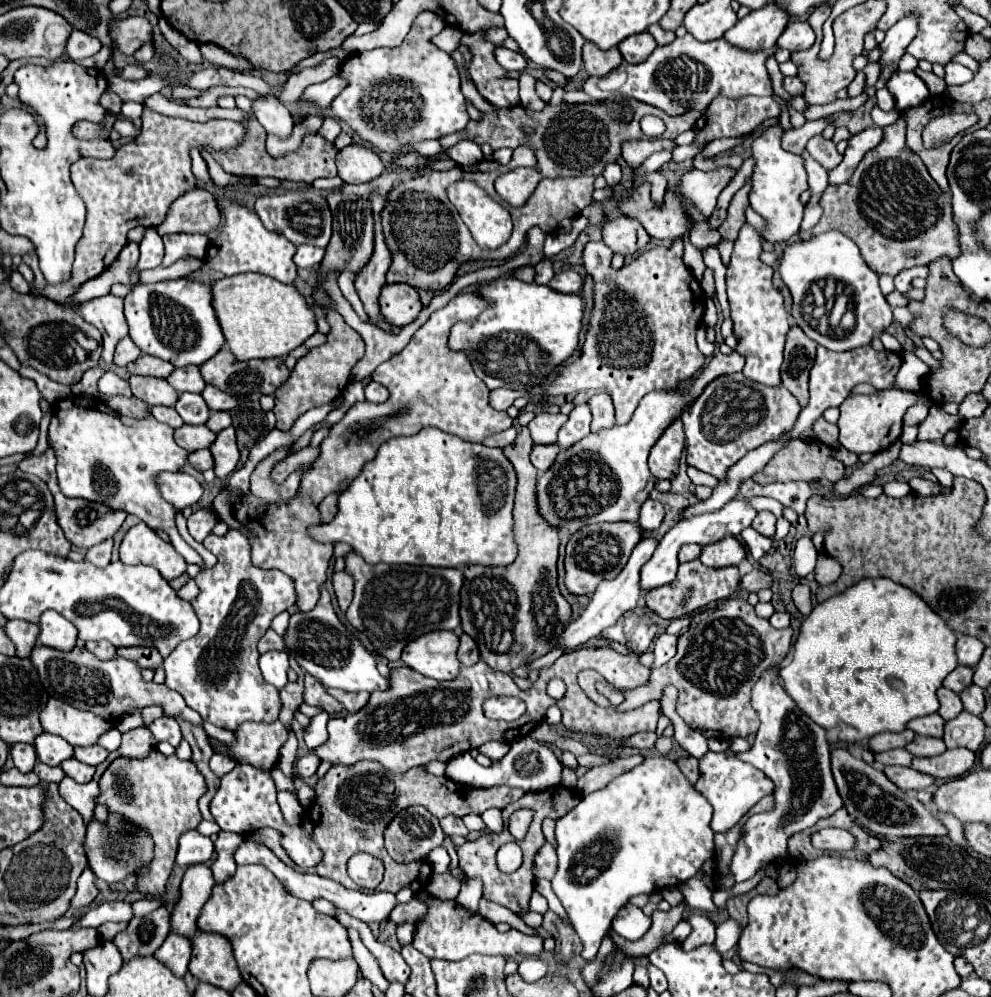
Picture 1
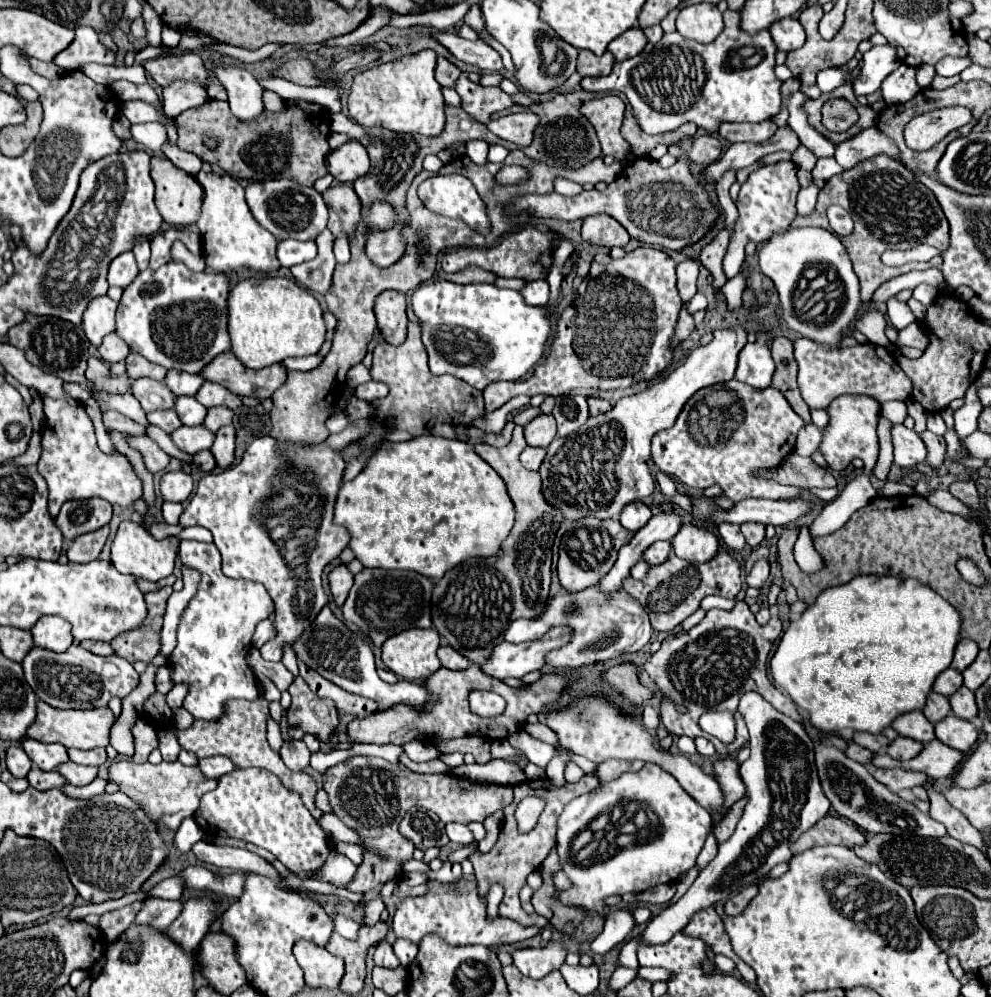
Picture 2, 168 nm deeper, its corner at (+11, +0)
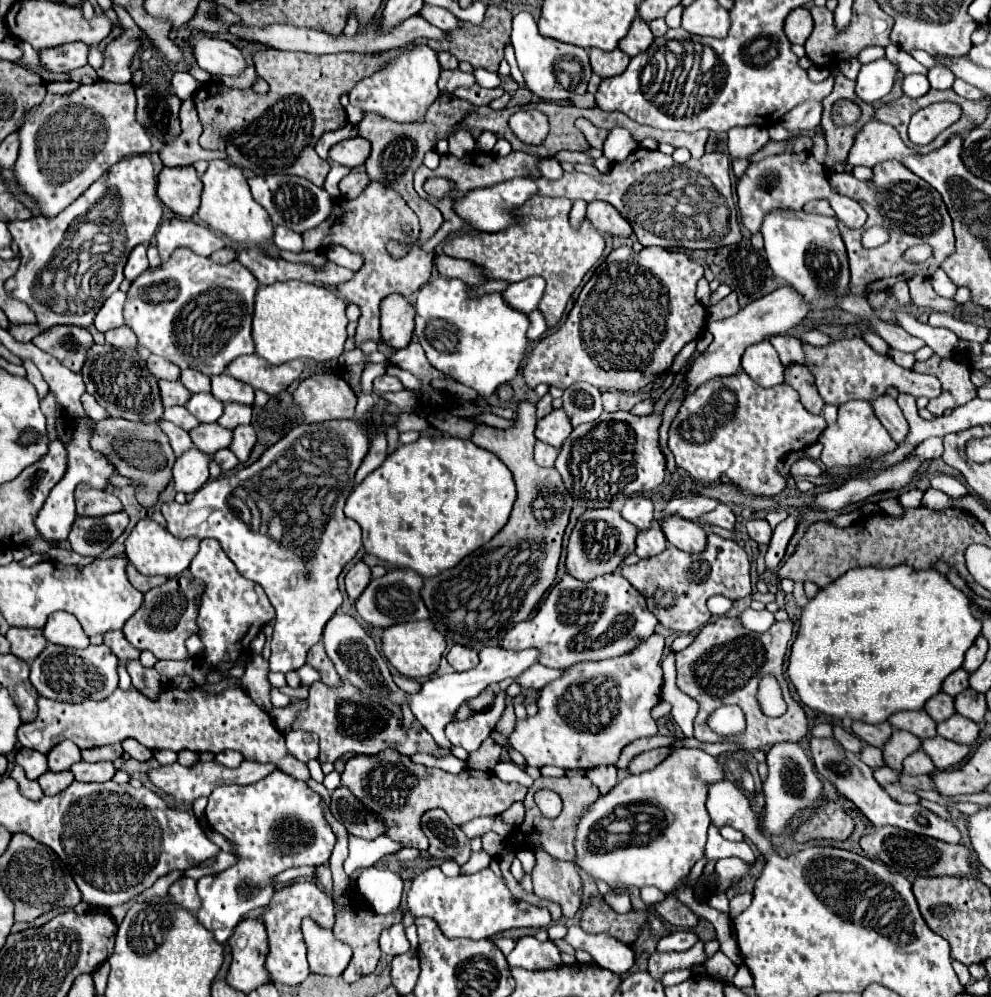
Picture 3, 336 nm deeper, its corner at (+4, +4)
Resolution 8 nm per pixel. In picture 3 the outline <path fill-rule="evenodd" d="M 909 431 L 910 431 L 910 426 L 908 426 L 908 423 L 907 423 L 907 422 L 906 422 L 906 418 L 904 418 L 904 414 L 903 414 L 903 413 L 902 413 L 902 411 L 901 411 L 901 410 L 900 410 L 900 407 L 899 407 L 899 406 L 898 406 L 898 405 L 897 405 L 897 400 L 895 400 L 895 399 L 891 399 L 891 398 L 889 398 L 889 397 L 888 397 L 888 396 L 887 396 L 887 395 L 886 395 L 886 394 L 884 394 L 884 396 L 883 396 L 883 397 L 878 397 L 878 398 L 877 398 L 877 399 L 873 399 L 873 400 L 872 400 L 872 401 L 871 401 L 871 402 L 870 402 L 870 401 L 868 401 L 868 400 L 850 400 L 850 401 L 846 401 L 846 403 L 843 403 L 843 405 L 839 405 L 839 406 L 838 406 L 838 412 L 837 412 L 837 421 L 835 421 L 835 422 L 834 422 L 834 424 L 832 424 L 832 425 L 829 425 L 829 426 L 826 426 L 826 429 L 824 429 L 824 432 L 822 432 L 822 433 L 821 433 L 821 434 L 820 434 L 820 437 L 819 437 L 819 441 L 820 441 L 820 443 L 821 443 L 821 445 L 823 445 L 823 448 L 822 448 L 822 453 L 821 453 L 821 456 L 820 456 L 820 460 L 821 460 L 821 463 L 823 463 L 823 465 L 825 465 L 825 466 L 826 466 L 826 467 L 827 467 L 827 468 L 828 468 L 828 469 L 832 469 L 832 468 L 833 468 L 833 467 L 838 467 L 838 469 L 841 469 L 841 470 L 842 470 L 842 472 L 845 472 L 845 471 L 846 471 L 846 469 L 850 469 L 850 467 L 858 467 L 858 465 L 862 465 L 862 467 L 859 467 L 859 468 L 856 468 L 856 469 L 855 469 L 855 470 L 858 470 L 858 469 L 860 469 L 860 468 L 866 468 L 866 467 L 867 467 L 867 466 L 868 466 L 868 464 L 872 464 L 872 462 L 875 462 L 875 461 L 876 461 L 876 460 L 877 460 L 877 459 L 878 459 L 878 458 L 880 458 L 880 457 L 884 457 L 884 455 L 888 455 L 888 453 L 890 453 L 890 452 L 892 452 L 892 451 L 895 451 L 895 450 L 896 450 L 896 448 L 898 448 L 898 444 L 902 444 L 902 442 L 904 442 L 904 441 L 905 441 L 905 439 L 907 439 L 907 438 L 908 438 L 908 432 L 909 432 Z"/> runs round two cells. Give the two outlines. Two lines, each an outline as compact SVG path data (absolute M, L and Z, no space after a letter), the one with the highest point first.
M884 394L883 397L873 399L871 402L875 416L880 419L896 444L902 444L908 438L910 426L908 426L904 414L897 405L897 400Z
M850 400L843 403L843 405L839 405L837 421L832 425L826 426L824 432L820 434L819 441L821 445L823 445L820 456L821 463L828 469L838 467L842 472L845 472L846 469L850 469L850 467L858 467L858 465L862 465L862 467L856 468L855 470L866 468L868 464L872 464L872 462L875 462L878 458L884 457L884 455L888 455L888 453L898 448L898 444L892 439L887 429L884 428L880 419L875 416L872 402L868 400Z

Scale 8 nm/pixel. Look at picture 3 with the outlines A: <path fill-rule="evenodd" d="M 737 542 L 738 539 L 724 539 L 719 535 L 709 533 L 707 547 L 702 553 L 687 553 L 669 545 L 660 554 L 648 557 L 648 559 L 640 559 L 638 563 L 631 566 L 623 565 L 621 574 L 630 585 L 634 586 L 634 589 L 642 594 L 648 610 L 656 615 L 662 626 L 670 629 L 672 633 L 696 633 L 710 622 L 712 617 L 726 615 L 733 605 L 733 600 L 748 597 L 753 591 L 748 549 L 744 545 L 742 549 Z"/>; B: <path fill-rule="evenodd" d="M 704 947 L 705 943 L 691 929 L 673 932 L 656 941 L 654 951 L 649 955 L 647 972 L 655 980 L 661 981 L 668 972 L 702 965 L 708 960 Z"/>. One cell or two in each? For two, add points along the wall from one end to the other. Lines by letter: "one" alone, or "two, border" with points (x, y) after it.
A: two, border (732, 600), (720, 594), (710, 596), (707, 599), (706, 607), (712, 616)
B: two, border (700, 940), (697, 940), (689, 948), (681, 952), (673, 950), (667, 952), (654, 951)

